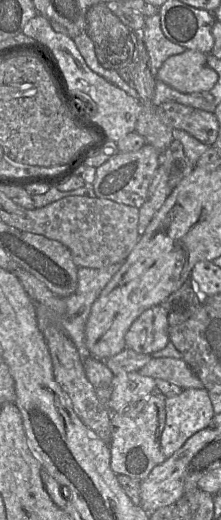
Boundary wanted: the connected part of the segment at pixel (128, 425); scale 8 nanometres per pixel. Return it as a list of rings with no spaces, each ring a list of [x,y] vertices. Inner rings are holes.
[[[161,392],[150,394],[145,398],[142,410],[134,417],[120,412],[111,412],[110,466],[116,475],[126,475],[142,481],[155,466],[165,461],[166,456],[161,448],[165,419],[165,396]]]

